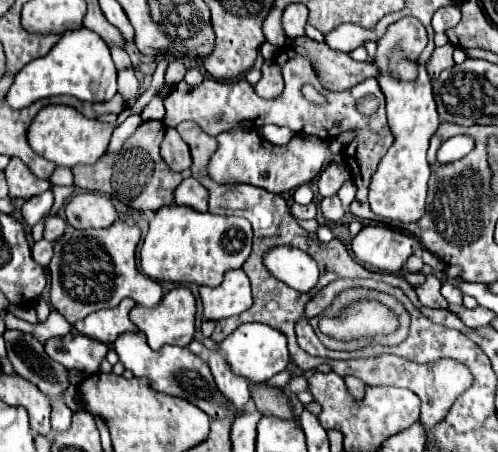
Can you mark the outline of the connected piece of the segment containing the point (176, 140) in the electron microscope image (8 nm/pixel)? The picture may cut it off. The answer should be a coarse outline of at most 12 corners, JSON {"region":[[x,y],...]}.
{"region":[[166,130],[160,154],[175,172],[191,166],[189,146]]}

